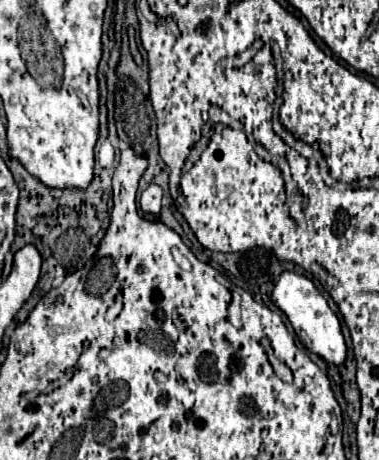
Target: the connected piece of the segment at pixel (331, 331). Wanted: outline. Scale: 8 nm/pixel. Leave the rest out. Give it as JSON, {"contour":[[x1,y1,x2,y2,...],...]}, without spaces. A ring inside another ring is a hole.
{"contour":[[283,272,271,292,271,300,273,304,285,312,285,316,289,318,297,338,301,340,301,344,315,352,317,356,321,356,327,364,335,364,341,366,347,358,347,346,343,340,343,332,341,332,341,324,339,318,335,316,335,312,329,308,327,300,321,296,321,292,315,288,315,284,295,272]]}

